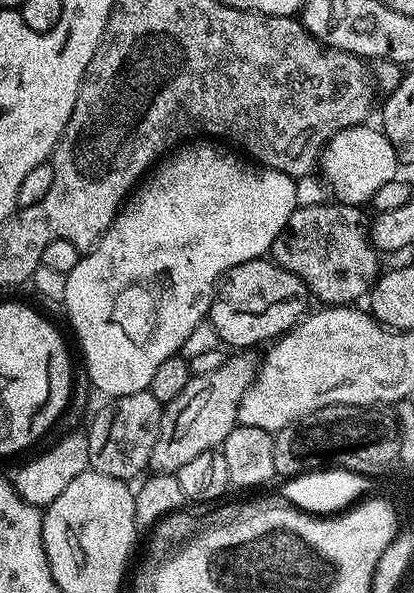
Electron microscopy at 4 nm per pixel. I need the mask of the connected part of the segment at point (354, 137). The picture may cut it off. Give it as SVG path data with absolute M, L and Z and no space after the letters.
M368 127L347 128L334 134L334 138L330 138L318 161L319 167L324 167L324 176L328 179L328 184L336 195L333 197L337 201L354 205L371 201L374 190L380 189L386 182L397 179L398 161L394 146L390 146L379 127Z

